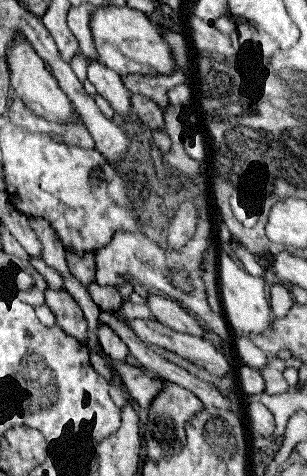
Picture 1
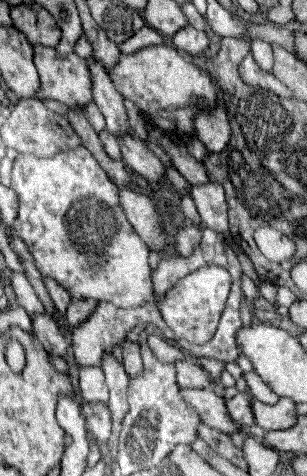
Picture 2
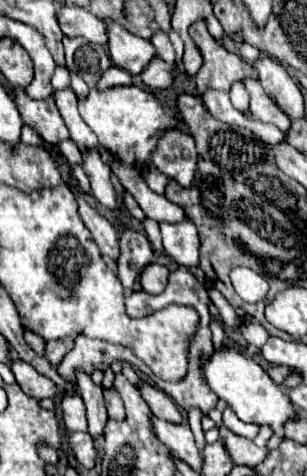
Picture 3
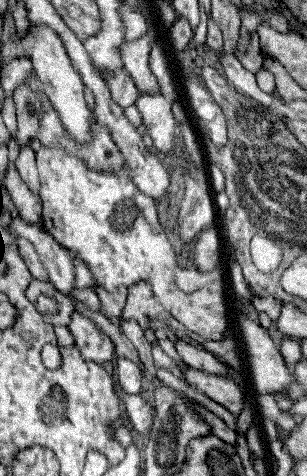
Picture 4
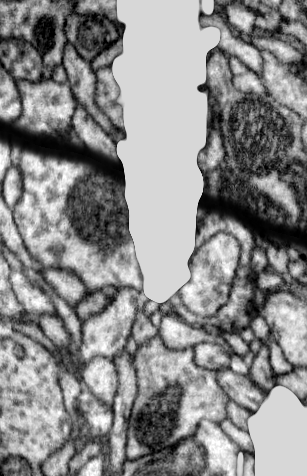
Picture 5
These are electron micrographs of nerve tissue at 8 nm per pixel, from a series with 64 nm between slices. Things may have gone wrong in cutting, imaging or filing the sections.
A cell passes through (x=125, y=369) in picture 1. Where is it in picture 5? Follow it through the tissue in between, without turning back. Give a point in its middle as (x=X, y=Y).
(x=99, y=421)

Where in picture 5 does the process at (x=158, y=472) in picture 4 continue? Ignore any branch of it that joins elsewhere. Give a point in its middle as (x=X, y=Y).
(x=176, y=396)

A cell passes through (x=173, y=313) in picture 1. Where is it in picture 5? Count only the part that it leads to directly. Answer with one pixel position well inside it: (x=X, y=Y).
(x=210, y=357)

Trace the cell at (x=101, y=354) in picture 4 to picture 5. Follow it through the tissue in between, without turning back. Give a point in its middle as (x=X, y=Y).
(x=52, y=326)

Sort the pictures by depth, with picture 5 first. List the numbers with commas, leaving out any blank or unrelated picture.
5, 2, 3, 4, 1

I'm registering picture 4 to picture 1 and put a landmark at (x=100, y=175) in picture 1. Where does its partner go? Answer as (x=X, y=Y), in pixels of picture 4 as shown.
(x=129, y=204)

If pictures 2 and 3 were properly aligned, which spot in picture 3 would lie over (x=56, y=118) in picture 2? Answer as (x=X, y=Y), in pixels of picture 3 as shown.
(x=32, y=153)

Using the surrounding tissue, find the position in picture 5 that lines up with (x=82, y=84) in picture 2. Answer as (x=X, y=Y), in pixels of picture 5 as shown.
(x=63, y=109)

